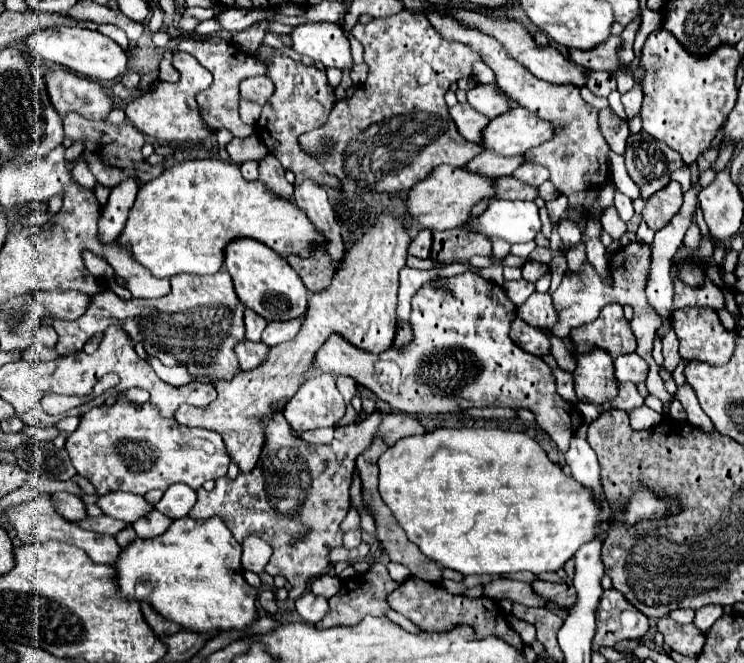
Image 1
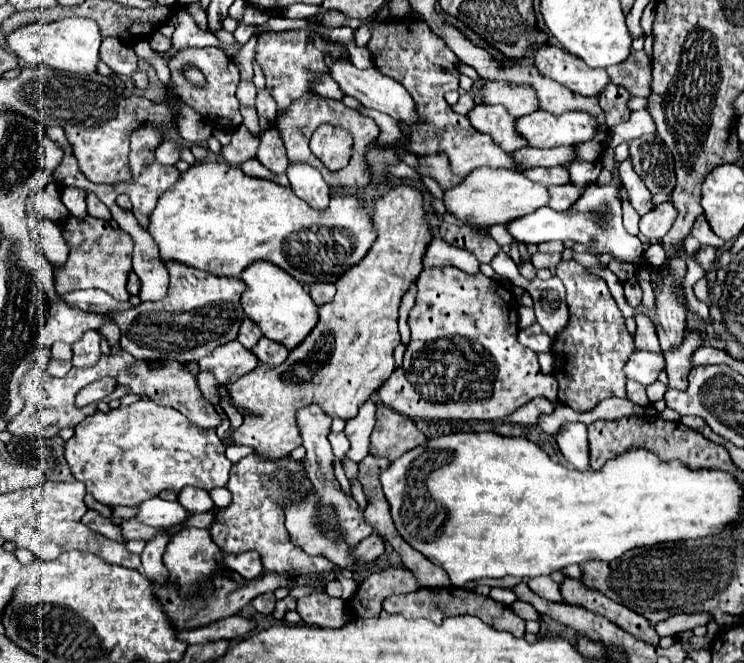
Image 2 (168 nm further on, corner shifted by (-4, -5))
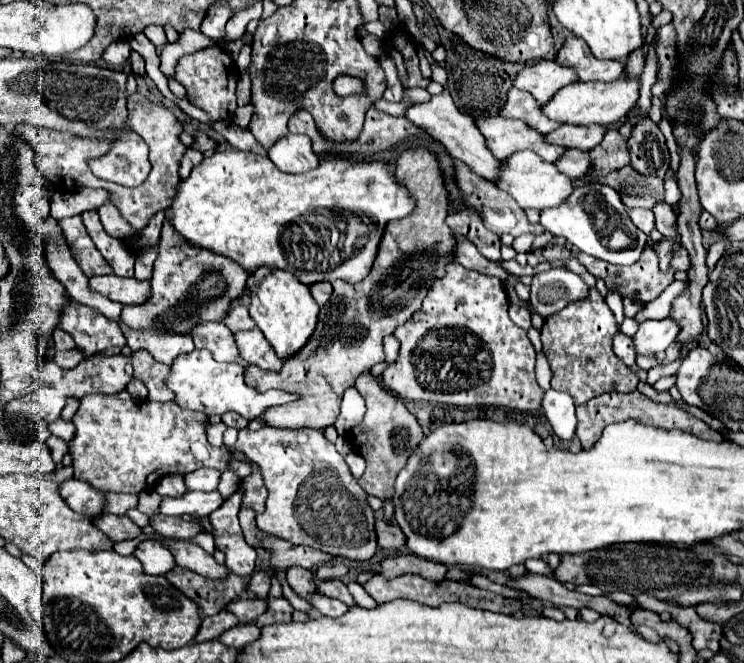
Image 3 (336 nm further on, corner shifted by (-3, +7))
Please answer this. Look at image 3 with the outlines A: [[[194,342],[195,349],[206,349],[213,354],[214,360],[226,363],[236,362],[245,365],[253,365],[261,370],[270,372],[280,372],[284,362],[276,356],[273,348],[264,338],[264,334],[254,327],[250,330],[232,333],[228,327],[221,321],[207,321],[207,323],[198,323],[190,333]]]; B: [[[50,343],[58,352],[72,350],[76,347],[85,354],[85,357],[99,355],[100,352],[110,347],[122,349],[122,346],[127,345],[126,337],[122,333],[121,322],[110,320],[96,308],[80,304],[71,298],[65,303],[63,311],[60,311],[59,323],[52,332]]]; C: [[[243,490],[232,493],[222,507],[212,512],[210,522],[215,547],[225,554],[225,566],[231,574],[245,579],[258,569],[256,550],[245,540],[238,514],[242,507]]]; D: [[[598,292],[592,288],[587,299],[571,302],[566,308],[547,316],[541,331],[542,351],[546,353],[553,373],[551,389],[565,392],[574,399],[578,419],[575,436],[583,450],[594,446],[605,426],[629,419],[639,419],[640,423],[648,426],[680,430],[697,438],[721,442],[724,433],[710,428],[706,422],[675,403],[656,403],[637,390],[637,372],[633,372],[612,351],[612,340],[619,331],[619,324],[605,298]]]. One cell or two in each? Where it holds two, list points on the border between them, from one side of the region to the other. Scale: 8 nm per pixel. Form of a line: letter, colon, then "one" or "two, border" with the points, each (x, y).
A: two, border (233, 333), (235, 347), (242, 361)
B: two, border (57, 327), (65, 331), (73, 339), (76, 346)
C: one
D: two, border (636, 389), (634, 388), (626, 392), (612, 391), (602, 393), (588, 399), (577, 407)

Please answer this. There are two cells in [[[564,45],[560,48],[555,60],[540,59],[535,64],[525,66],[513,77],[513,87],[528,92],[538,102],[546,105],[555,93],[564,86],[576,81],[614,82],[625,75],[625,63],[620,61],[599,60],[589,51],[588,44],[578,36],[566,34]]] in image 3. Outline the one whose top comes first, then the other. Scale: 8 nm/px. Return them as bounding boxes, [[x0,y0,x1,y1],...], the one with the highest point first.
[[555,34,625,82],[513,59,579,105]]

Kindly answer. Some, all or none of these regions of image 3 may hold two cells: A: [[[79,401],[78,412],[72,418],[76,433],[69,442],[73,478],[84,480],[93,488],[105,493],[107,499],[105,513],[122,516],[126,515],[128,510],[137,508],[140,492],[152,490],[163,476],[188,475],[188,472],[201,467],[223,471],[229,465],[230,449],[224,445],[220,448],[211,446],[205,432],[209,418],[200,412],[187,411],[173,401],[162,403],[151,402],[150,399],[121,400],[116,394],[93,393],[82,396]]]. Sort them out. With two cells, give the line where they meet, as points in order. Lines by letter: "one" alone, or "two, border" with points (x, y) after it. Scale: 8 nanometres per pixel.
A: two, border (105, 493), (111, 491), (137, 495)

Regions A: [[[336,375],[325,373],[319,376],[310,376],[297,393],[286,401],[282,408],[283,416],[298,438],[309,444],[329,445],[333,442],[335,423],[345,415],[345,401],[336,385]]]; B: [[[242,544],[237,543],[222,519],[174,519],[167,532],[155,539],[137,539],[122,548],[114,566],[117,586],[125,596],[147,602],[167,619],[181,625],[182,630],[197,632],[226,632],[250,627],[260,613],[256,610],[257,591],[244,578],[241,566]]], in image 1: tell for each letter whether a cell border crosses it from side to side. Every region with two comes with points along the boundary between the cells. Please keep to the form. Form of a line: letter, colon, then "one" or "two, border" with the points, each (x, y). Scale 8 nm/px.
A: two, border (332, 426), (314, 429), (296, 432)
B: one

